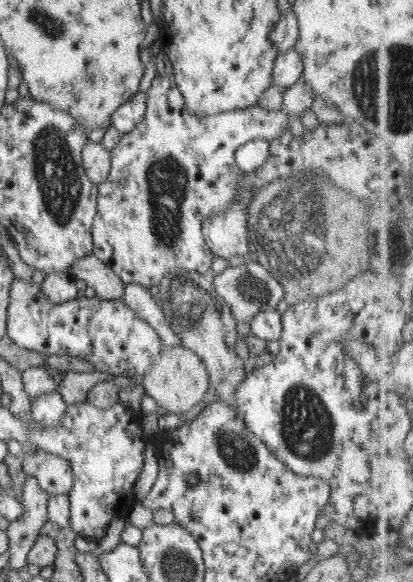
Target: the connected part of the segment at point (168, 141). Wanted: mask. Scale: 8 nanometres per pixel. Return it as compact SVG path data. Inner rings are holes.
M156 75L152 80L152 84L147 92L146 109L144 112L144 120L140 125L134 127L134 131L130 131L128 135L123 135L120 142L111 151L111 171L108 179L99 183L98 198L96 207L96 217L94 217L92 226L93 249L92 254L102 261L116 276L118 276L125 284L139 283L144 287L156 288L161 283L161 279L175 271L196 271L198 274L211 273L211 264L213 253L208 244L205 242L202 226L206 218L211 218L215 213L227 210L233 205L236 199L236 189L240 183L241 171L235 161L235 153L248 141L256 139L264 139L268 143L272 140L281 139L281 137L289 131L292 115L282 109L267 110L258 106L247 107L239 110L230 110L218 113L216 116L196 116L190 115L186 110L185 99L177 86L173 76Z

